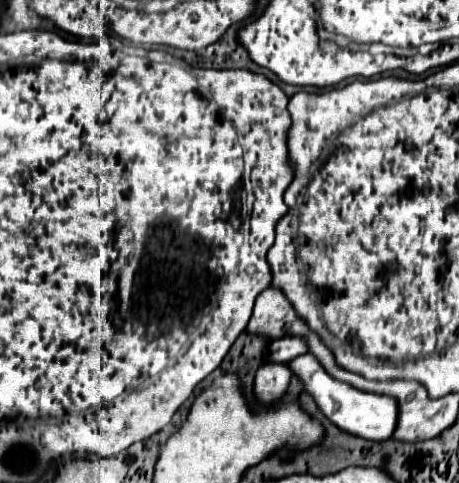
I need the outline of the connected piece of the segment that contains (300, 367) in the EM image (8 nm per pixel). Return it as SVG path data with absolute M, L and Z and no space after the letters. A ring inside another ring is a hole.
M302 354L298 358L294 358L290 364L290 370L300 376L306 384L306 390L314 396L316 404L320 406L320 410L344 432L350 434L358 434L360 438L370 438L370 440L382 440L382 438L392 438L396 424L398 424L398 402L390 396L384 394L370 394L370 392L362 392L346 382L340 382L336 378L332 378L324 366L316 360L314 354Z

